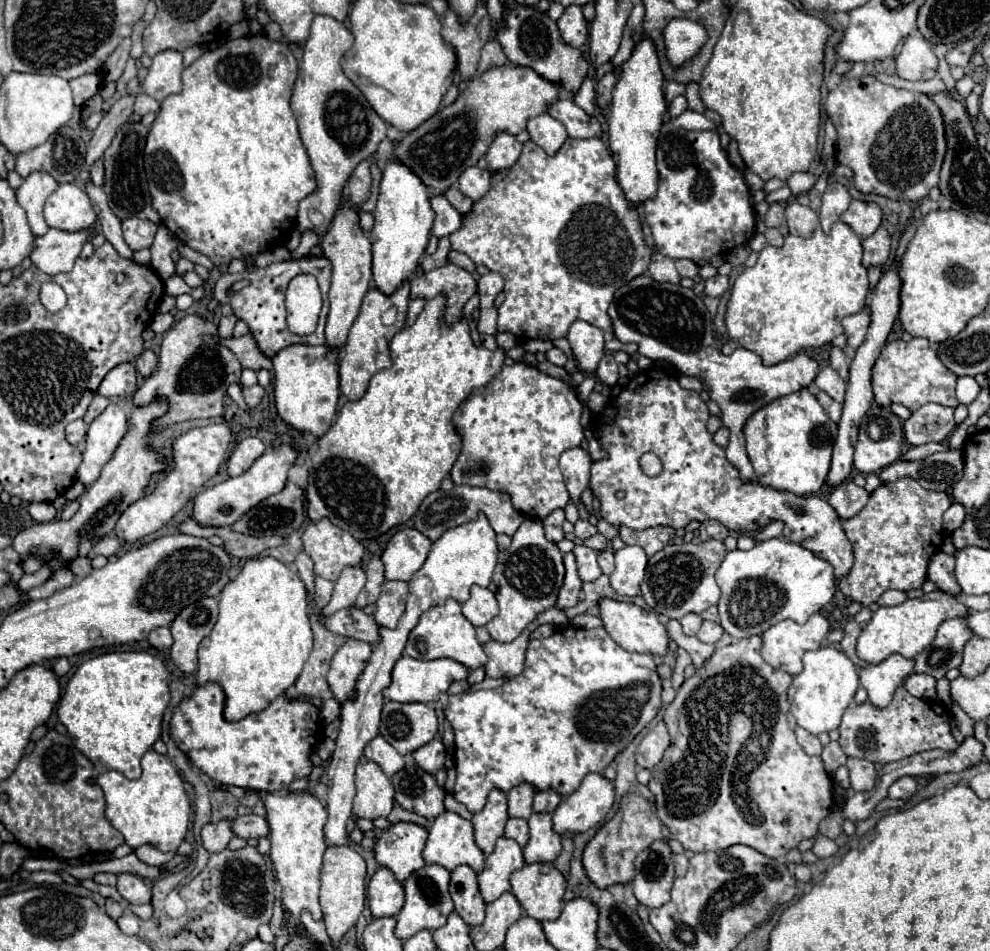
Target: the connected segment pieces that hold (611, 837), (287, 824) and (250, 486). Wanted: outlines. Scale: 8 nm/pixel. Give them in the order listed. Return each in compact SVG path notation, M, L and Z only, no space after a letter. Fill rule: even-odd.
M630 792L620 800L620 810L616 812L616 816L610 822L606 822L584 848L584 856L582 856L584 868L590 876L590 880L600 888L628 882L634 878L636 854L660 838L664 838L664 836L662 836L660 820L654 812L654 804L648 802L646 798Z
M290 792L282 798L276 798L272 794L264 796L266 804L266 818L270 824L270 860L276 870L278 882L282 884L282 904L286 912L292 918L292 926L298 934L304 934L304 926L300 924L302 910L310 910L314 920L322 920L322 910L318 902L318 890L320 890L320 868L322 868L322 856L326 850L326 836L324 836L324 824L326 824L326 808L310 794L306 792Z
M280 444L270 452L262 454L250 470L236 478L228 478L222 484L214 484L208 490L202 490L198 498L194 498L194 520L202 526L232 526L244 512L266 500L268 496L280 492L286 486L288 470L294 466L298 458L298 450L290 444Z

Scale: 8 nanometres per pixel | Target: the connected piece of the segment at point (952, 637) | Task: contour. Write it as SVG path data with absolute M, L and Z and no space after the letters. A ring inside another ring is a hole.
M958 616L940 624L930 648L924 648L914 658L914 672L942 678L948 670L958 668L962 664L962 650L972 638L972 630L966 620L968 616Z

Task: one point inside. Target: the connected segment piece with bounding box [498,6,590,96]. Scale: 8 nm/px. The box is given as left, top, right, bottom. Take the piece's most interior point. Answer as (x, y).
(529, 38)

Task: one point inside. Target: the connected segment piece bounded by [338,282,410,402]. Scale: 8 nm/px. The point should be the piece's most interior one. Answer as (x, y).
(367, 351)

